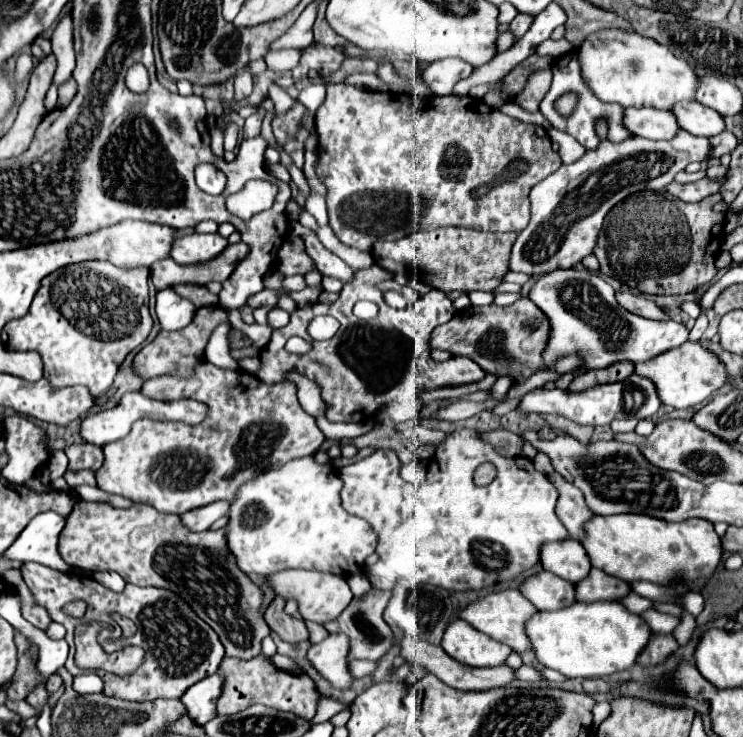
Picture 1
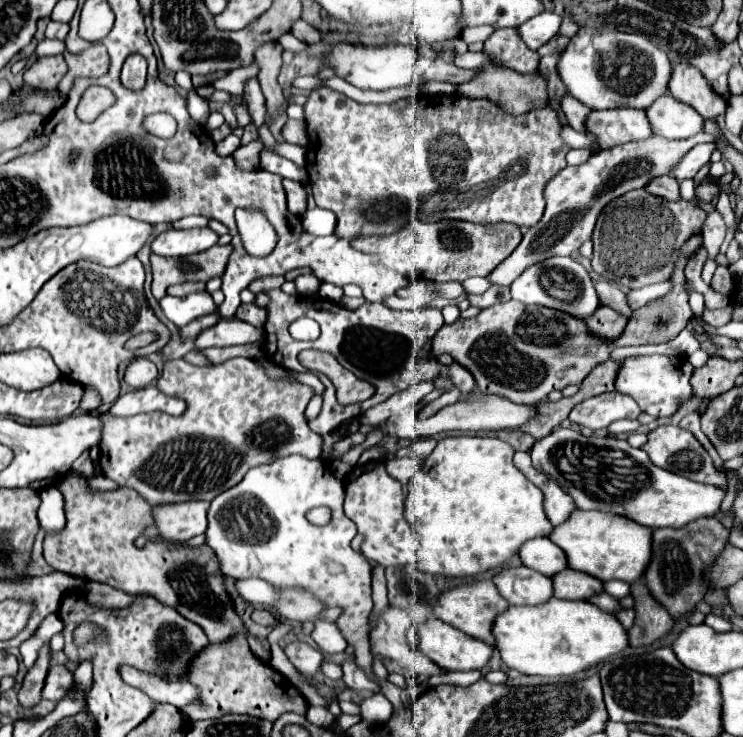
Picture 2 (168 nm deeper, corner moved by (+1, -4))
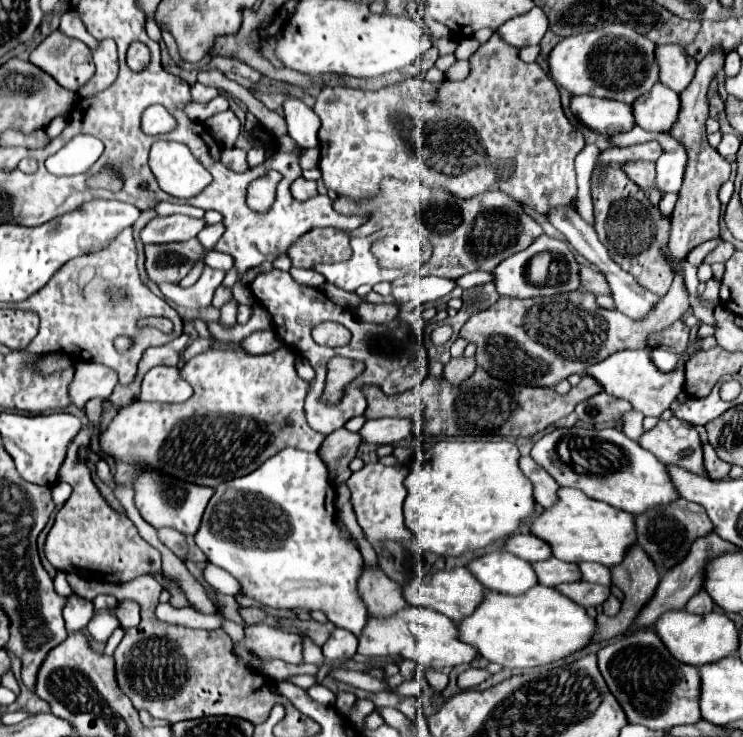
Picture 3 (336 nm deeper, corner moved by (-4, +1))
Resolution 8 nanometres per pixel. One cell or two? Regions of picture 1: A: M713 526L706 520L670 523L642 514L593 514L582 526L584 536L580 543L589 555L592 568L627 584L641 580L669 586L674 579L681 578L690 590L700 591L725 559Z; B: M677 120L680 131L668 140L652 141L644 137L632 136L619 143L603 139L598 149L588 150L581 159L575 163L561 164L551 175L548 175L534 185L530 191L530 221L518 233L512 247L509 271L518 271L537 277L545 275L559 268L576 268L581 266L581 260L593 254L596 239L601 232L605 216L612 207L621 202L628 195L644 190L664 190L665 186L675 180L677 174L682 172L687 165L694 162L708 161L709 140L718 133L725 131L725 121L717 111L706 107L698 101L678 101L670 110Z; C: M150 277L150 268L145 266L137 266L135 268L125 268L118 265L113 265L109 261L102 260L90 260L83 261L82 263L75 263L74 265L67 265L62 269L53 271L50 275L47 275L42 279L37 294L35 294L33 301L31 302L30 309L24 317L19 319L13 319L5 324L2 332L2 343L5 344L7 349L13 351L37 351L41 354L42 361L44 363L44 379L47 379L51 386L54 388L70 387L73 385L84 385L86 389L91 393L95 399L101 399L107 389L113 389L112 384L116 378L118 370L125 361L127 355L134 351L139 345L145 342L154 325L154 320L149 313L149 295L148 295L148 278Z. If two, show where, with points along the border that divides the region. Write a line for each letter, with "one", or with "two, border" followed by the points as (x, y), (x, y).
A: one
B: two, border (680, 130), (694, 134), (707, 137)
C: one

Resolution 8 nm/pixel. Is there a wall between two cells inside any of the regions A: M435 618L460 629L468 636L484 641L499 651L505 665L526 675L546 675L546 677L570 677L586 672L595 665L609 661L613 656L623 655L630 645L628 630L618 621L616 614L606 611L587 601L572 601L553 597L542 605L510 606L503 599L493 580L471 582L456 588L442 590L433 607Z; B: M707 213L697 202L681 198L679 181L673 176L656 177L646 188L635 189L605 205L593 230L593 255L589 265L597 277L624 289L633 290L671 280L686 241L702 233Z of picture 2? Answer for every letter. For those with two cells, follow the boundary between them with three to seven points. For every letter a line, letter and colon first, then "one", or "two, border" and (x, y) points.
A: two, border (511, 606), (494, 620), (491, 627), (492, 635), (495, 639), (495, 647)
B: two, border (644, 188), (653, 195), (662, 196), (668, 200), (682, 199)

